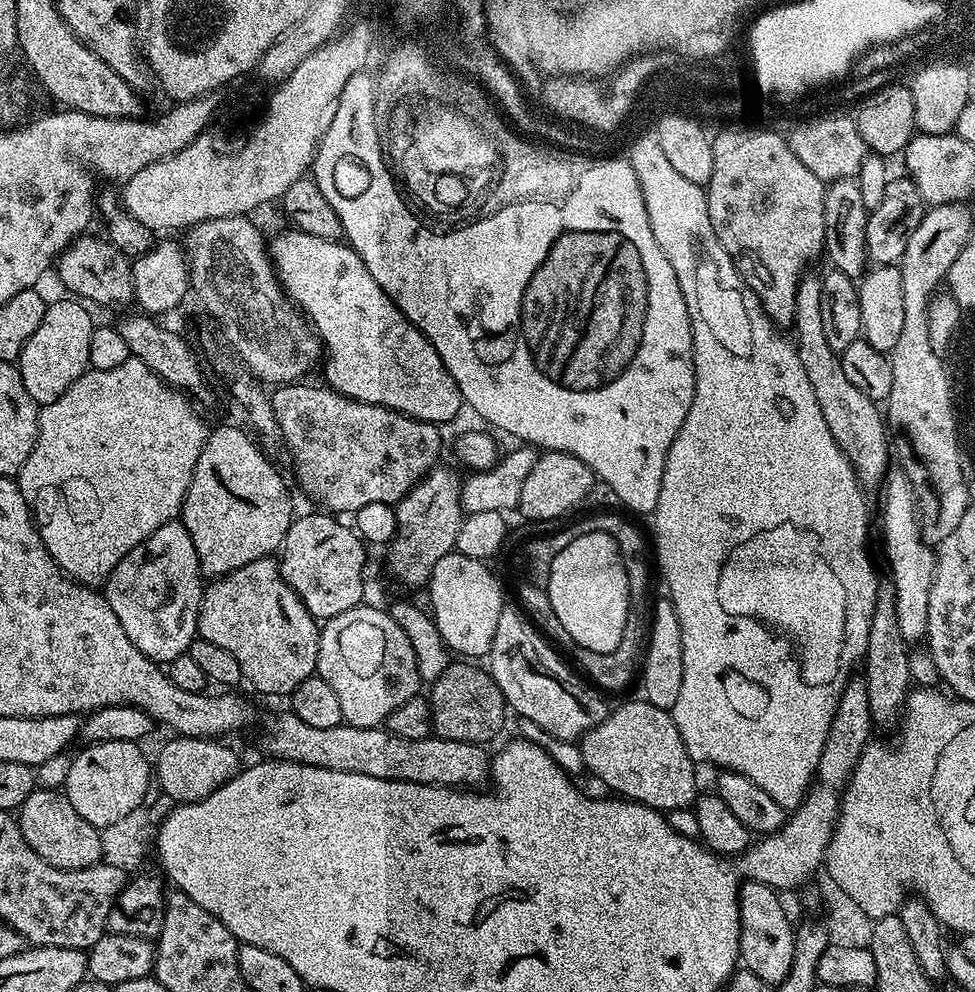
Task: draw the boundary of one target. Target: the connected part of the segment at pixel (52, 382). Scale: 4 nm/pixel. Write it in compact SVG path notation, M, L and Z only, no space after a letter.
M64 298L56 300L45 307L42 322L34 334L30 334L30 342L22 346L22 354L18 361L22 386L26 386L26 394L37 406L54 402L54 398L62 398L74 382L84 372L89 371L90 365L90 334L94 327L92 316L87 312L79 299Z

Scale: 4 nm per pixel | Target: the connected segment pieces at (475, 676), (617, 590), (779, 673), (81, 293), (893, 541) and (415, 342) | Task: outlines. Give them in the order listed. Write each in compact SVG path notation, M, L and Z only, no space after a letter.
M452 662L438 679L430 684L432 696L432 731L442 740L457 740L458 742L470 742L481 746L487 745L487 740L492 740L504 728L504 712L506 705L502 690L494 682L492 673L487 667L480 668L476 662Z
M589 530L573 535L570 546L566 546L554 558L546 577L546 587L550 606L558 614L558 622L570 634L576 648L585 648L591 652L613 652L624 637L628 621L628 593L630 591L630 573L624 568L624 556L620 552L620 543L610 534Z
M655 134L638 137L626 159L638 178L638 186L646 202L646 214L650 218L650 230L654 230L654 238L658 238L662 254L666 254L666 258L670 258L670 266L674 266L692 327L692 361L696 379L694 402L690 402L682 430L678 430L666 454L662 490L658 490L658 502L651 513L652 532L656 535L656 564L664 575L667 595L678 614L678 626L682 630L682 694L678 694L678 702L674 702L670 709L672 720L678 726L678 734L682 734L682 742L693 761L705 760L708 764L717 764L717 769L742 774L750 778L754 786L762 786L778 806L796 810L813 783L836 705L853 675L852 667L863 661L868 645L868 624L874 614L878 579L876 568L868 557L866 493L822 416L822 406L818 406L818 398L814 398L814 386L810 386L810 378L806 378L806 369L802 367L802 358L795 343L780 333L783 331L764 311L764 305L754 290L750 290L750 286L746 286L736 273L736 263L722 242L718 242L718 234L714 234L714 226L710 226L705 189L674 170Z
M81 234L60 253L54 264L54 272L60 275L65 293L92 304L132 304L134 278L132 260L122 254L106 238L100 240L93 234Z
M889 475L884 495L884 552L892 567L891 583L896 590L896 609L905 640L923 641L928 634L928 611L930 610L930 588L936 573L936 553L920 534L918 499L914 484L904 476Z
M287 230L288 232L280 232L276 237L270 240L270 259L272 266L276 270L276 278L280 282L280 287L284 289L284 293L288 299L300 310L306 317L309 325L314 329L323 351L326 355L322 360L322 369L324 368L323 383L327 387L333 388L338 394L342 394L346 398L354 398L358 402L366 402L367 404L377 404L383 408L389 408L395 412L406 414L415 420L425 420L437 426L444 426L447 420L452 420L459 414L462 409L462 401L460 391L458 390L458 382L454 382L454 378L450 374L450 370L446 370L446 366L442 362L442 358L438 354L438 350L434 350L434 346L427 338L413 326L406 318L406 314L402 314L402 310L398 310L390 297L382 290L382 286L378 286L378 282L374 282L374 278L370 278L370 270L366 270L366 266L362 262L362 258L351 246L339 240L327 240L326 238L314 238L314 234L306 234L305 232L297 232L295 230Z

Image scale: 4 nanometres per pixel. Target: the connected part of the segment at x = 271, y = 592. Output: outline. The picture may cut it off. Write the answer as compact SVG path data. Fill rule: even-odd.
M272 556L213 579L200 597L196 623L199 639L230 650L244 680L264 696L291 697L299 684L314 675L320 630L321 625L306 610L302 598L280 577L280 565Z

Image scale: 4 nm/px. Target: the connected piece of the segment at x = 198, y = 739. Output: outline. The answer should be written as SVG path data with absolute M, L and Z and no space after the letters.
M202 736L171 737L164 744L160 757L154 760L154 776L160 779L160 788L172 802L201 800L218 790L230 778L234 778L242 767L240 756L228 745L216 738Z

